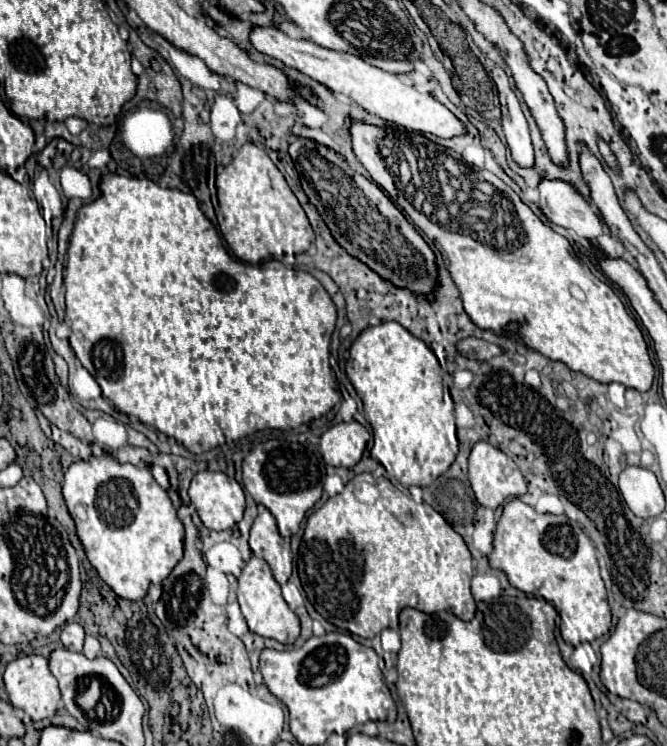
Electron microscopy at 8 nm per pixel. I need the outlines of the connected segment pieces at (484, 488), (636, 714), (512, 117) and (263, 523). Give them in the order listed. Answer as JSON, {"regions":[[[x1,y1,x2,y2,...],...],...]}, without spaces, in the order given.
{"regions":[[[479,441,479,443,473,445,471,455,469,455,469,473,467,475,469,475,469,483,473,487,473,493,475,493,477,501,483,507,489,507,489,509,497,509,509,497,519,497,519,495,527,493,525,477,521,475,515,461,509,455,505,455,501,449,493,447,485,441]],[[623,699,623,711,621,711,629,721,633,721,633,723,641,723,641,725,645,725,645,709,643,709,643,705,639,705,637,701,629,701,629,699]],[[495,67,491,77,499,91,499,101,501,101,501,111,503,111,501,125,507,137,507,145,511,149,511,157,519,167,533,167,535,155,533,155,533,145,529,137,529,127,519,107,519,101,509,87,507,75,501,67]],[[259,505,259,515,251,525,249,547,255,557,269,563,273,577,279,585,287,583,289,575,292,574,294,555,290,544,279,535,275,519,271,519,271,513,263,505]]]}

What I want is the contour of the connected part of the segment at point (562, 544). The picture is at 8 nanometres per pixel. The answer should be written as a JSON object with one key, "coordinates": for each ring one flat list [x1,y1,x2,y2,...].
{"coordinates":[[519,499,507,501,503,505,503,515,497,521,497,529,493,533,493,551,489,553,489,567,501,569,515,589,547,599,558,611,561,621,559,631,567,643,579,645,579,641,593,641,609,633,611,611,606,587,599,575,595,547,591,539,585,535,585,531,579,527,579,523,571,521,567,515,541,515]]}

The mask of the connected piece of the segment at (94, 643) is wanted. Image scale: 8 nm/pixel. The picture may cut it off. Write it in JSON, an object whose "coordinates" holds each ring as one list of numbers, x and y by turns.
{"coordinates":[[87,635,87,637,85,637,85,647,83,647,83,655,85,655,85,657,89,657,89,659,95,659,95,657,99,657,99,653,101,653,99,641,97,641,95,637]]}

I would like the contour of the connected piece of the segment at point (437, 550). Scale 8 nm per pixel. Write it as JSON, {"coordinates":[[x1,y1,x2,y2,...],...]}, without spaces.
{"coordinates":[[361,473,361,475,353,477,345,485,343,493,329,497,323,507,319,507,317,511,313,511,307,517,305,533,303,533,303,539,301,539,301,545,299,545,299,577,301,577,301,585,307,593,307,599,311,601,311,605,315,607,315,611,321,617,325,617,335,627,349,631,353,635,365,637,365,639,379,635,383,629,397,629,397,615,403,607,413,607,413,609,419,609,423,613,451,611,455,617,459,617,463,621,471,621,473,615,475,615,475,601,473,601,473,595,471,595,471,589,469,589,469,583,471,583,471,577,473,577,473,559,471,559,471,553,469,553,463,537,459,533,455,533,453,527,431,505,415,503,409,495,405,495,397,487,393,487,389,479,385,479,385,477,375,479,369,473]]}

